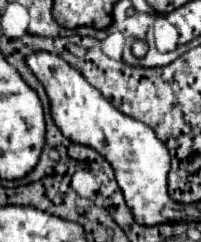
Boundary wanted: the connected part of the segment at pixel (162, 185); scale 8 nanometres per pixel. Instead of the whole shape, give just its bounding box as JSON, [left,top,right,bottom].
[27,51,179,225]

